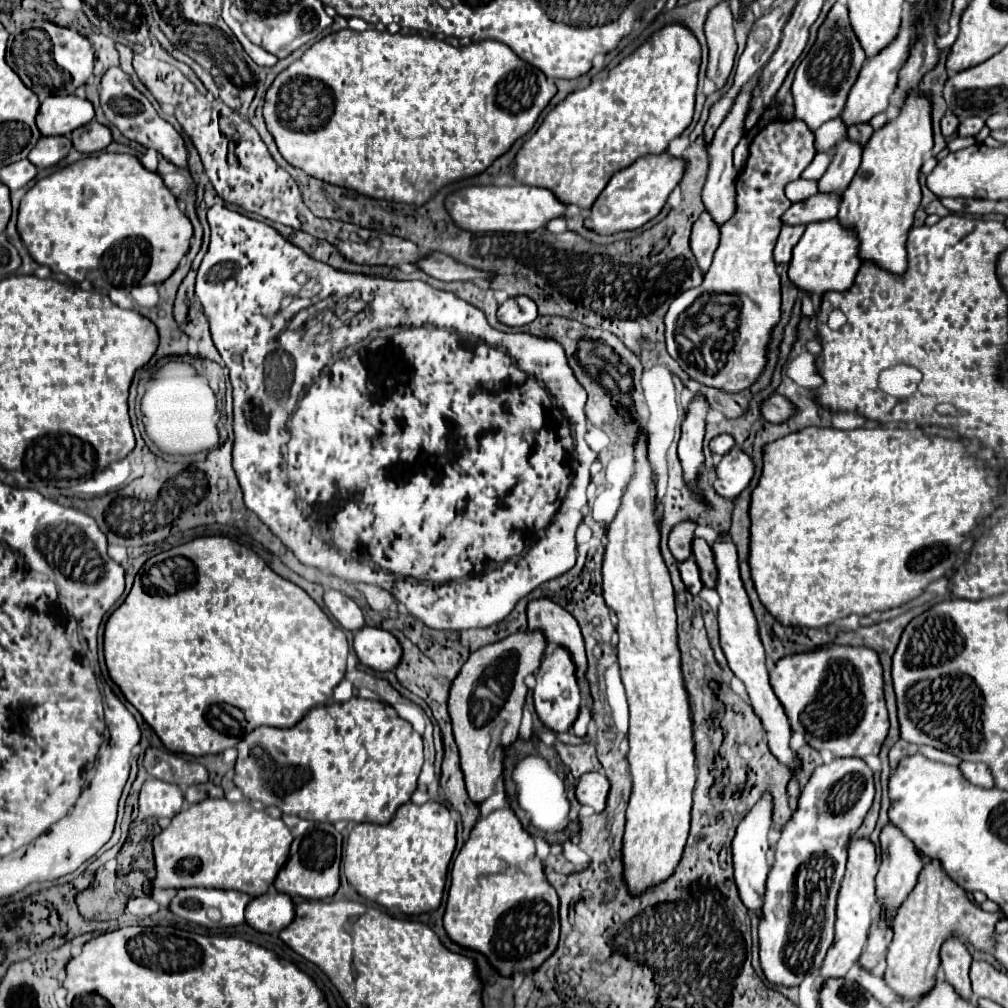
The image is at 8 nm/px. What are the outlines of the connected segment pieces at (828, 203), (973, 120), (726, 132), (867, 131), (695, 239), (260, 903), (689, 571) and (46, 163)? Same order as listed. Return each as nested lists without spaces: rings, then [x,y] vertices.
[[[818,191],[806,201],[792,203],[792,207],[784,213],[782,221],[788,225],[798,225],[798,223],[808,225],[812,221],[832,219],[838,213],[838,203],[840,203],[840,197],[834,191],[828,191],[828,193]]]
[[[968,117],[968,119],[964,119],[960,123],[958,135],[960,137],[970,137],[970,135],[976,135],[982,127],[984,127],[984,119],[982,117]]]
[[[758,75],[738,93],[732,109],[728,111],[728,115],[724,117],[722,125],[716,129],[712,141],[710,141],[710,147],[708,147],[708,155],[710,155],[710,169],[708,169],[708,179],[706,179],[706,185],[704,185],[704,191],[702,191],[702,201],[706,205],[706,209],[712,213],[714,221],[718,225],[722,225],[724,221],[728,221],[728,217],[732,215],[732,209],[736,209],[736,201],[734,201],[734,181],[736,181],[736,167],[732,163],[732,151],[734,147],[738,145],[738,141],[744,137],[744,121],[748,117],[748,105],[752,101],[752,87],[758,85]]]
[[[862,123],[851,126],[848,129],[847,136],[848,138],[852,139],[852,141],[858,141],[858,143],[860,143],[864,149],[873,132],[874,130],[870,123]]]
[[[705,210],[698,217],[698,221],[692,225],[692,235],[690,235],[690,245],[702,273],[706,273],[706,269],[712,263],[712,255],[718,247],[718,237],[720,237],[720,229]]]
[[[286,893],[254,897],[246,909],[246,921],[260,933],[280,933],[294,919],[294,903]]]
[[[688,557],[686,561],[682,561],[678,565],[678,569],[680,569],[680,575],[682,575],[682,581],[684,581],[686,589],[692,595],[698,595],[700,589],[702,589],[702,581],[700,581],[700,571],[698,571],[698,565],[696,565],[694,557]]]
[[[42,137],[38,145],[30,151],[28,159],[40,167],[54,167],[62,161],[72,149],[72,141],[68,137]]]

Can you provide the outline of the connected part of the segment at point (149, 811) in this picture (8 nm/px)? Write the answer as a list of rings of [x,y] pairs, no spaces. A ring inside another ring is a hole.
[[[148,777],[140,791],[140,817],[174,817],[184,803],[184,793],[178,785]]]

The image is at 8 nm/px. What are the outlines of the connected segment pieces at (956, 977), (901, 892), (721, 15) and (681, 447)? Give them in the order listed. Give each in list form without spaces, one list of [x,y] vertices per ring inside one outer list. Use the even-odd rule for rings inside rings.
[[[948,939],[942,949],[940,949],[940,957],[942,957],[942,969],[944,969],[944,979],[956,989],[956,993],[970,1001],[972,1005],[978,1005],[974,993],[972,993],[972,985],[970,985],[970,965],[972,965],[972,955],[968,953],[966,945],[960,939]]]
[[[894,825],[884,827],[884,831],[882,831],[882,835],[880,835],[880,843],[882,843],[882,865],[880,865],[880,871],[878,871],[878,875],[876,875],[878,905],[884,907],[884,909],[888,909],[888,913],[892,913],[890,907],[888,907],[888,905],[892,905],[892,903],[888,903],[888,893],[882,893],[882,891],[890,891],[890,895],[894,897],[892,901],[894,901],[894,905],[896,905],[896,909],[898,909],[898,905],[900,905],[900,903],[908,897],[908,893],[914,889],[916,879],[918,879],[918,873],[920,873],[920,869],[922,869],[922,861],[920,861],[920,857],[918,857],[918,853],[916,853],[912,841],[910,841],[900,829],[896,829]]]
[[[728,1],[716,5],[708,13],[706,37],[710,47],[710,61],[706,67],[706,77],[714,81],[716,89],[722,89],[734,67],[738,43],[734,35],[734,17],[728,9]]]
[[[704,393],[692,395],[686,415],[682,421],[682,435],[678,441],[678,457],[682,461],[684,477],[690,489],[696,489],[696,475],[700,465],[704,463],[702,455],[702,439],[704,439],[704,427],[706,427],[706,415],[710,411],[710,405],[704,397]]]

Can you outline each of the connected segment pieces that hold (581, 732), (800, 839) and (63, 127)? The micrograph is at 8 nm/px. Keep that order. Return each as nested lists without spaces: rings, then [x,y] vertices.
[[[582,709],[582,711],[580,711],[580,717],[578,717],[578,719],[576,719],[576,723],[572,725],[572,733],[574,733],[576,737],[586,737],[590,719],[592,719],[592,717],[588,715],[588,711],[586,711],[586,709]]]
[[[832,759],[826,765],[816,767],[810,781],[802,787],[792,819],[784,825],[782,835],[776,843],[776,863],[768,875],[766,899],[764,899],[764,919],[758,925],[760,931],[760,965],[766,979],[772,985],[798,987],[806,975],[814,973],[824,957],[828,947],[834,941],[834,919],[836,919],[836,895],[846,867],[846,849],[850,837],[858,831],[864,815],[868,813],[874,799],[874,771],[866,765],[864,759]]]
[[[52,95],[40,105],[36,125],[42,135],[68,135],[92,119],[94,107],[88,99],[76,95]]]

